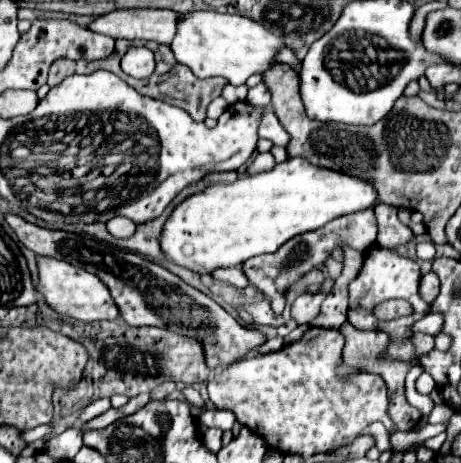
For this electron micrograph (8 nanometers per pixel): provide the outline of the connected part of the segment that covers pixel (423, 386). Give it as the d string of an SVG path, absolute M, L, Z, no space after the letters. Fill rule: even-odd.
M422 373L422 375L418 377L418 381L416 381L416 389L418 389L418 393L422 393L422 395L428 395L432 389L436 389L436 383L434 383L432 375Z

